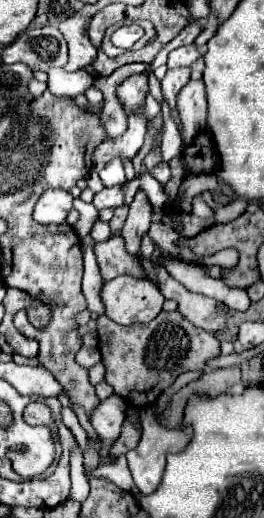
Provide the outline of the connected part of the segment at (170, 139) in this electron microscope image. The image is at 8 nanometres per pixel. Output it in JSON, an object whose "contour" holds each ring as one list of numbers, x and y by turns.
{"contour":[[162,99,162,119,164,119,164,135,162,135,162,157,164,161,170,161,172,157,182,153,180,133,176,127,176,121,172,119,172,109,168,107,168,101]]}

